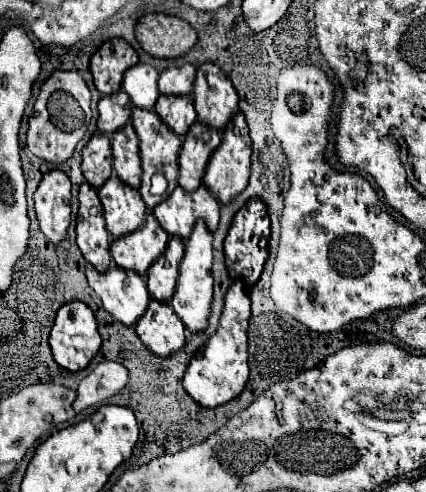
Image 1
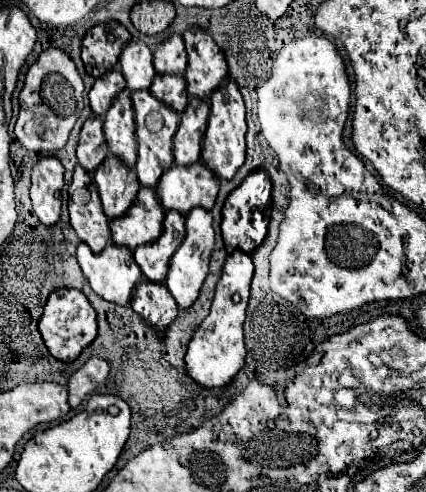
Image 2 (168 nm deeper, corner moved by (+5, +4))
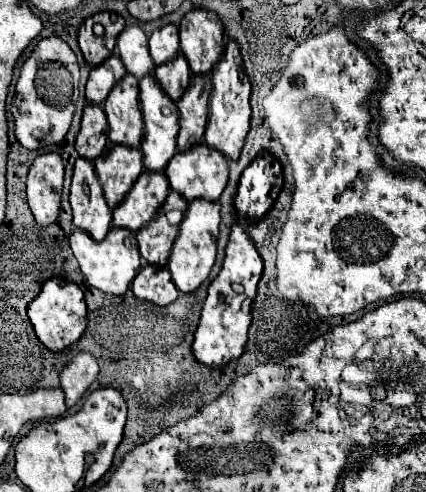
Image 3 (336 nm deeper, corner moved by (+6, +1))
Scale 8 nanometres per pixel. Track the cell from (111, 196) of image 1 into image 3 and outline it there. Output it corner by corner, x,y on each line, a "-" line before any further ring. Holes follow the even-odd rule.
110,145
100,157
94,159
98,179
102,183
108,207
114,209
118,201
130,191
138,175
142,173
140,149
124,149
124,145

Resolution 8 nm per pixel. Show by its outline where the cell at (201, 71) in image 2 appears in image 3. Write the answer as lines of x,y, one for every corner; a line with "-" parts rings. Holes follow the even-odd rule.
194,9
180,21
180,45
194,75
208,73
224,51
224,27
214,13

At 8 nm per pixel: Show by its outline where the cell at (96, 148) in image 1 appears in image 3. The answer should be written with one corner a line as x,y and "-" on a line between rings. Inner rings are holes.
88,103
82,115
82,127
76,137
76,151
86,159
96,159
108,139
108,121
100,105

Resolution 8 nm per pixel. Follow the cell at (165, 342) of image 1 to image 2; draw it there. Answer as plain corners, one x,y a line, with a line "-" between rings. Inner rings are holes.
141,282
133,294
131,308
149,324
159,336
165,336
171,322
177,318
177,302
165,284

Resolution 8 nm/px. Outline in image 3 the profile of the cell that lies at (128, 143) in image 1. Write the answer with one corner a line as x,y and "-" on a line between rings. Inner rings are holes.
126,73
104,101
108,117
108,135
118,145
140,147
142,141
142,113
138,105
138,79

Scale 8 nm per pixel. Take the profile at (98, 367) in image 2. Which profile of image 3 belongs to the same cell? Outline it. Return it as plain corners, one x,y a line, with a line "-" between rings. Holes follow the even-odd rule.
80,351
60,373
60,387
66,395
66,407
74,407
90,383
98,377
98,361
88,353

